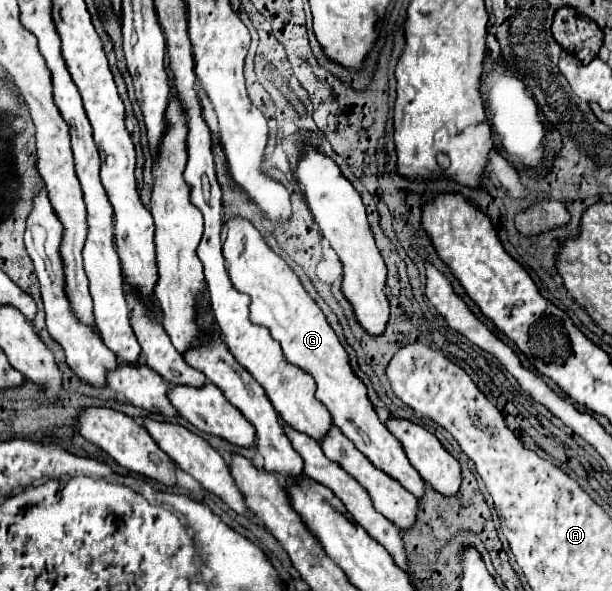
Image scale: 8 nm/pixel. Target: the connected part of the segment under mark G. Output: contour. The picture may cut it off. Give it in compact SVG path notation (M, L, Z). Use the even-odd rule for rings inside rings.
M242 218L226 222L226 240L224 240L224 258L228 266L230 280L234 288L242 294L250 296L250 320L254 324L266 326L270 336L280 342L286 362L306 370L316 380L316 398L328 408L332 414L334 426L338 426L346 438L350 438L356 448L382 472L398 480L408 492L416 498L424 496L424 480L408 462L406 452L398 438L394 438L388 428L378 420L368 396L366 386L350 368L348 354L338 342L334 330L328 326L318 304L306 294L298 276L292 268L276 256L260 232Z

